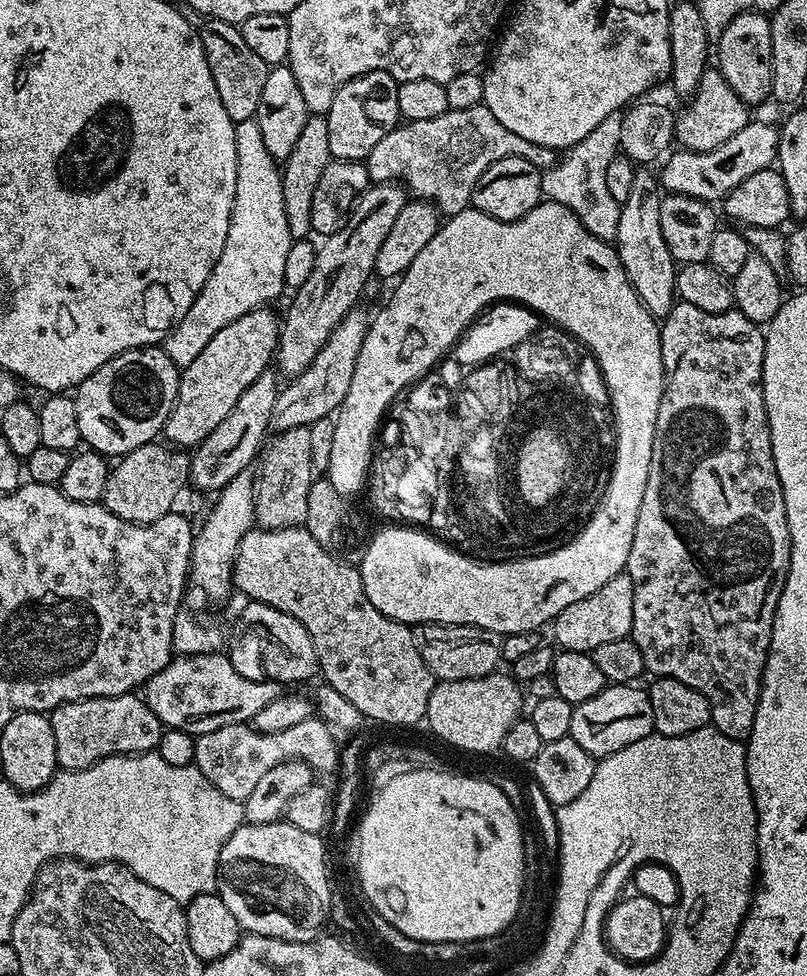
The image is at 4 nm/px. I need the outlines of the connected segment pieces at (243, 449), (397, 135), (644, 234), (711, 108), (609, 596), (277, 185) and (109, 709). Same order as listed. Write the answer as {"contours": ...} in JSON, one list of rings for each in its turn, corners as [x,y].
{"contours":[[[[269,370],[254,378],[254,382],[250,382],[242,398],[238,398],[234,410],[230,410],[230,414],[226,414],[226,418],[222,418],[222,422],[218,422],[218,426],[210,430],[207,438],[196,445],[188,466],[191,487],[201,488],[204,492],[212,492],[211,494],[219,493],[242,470],[253,466],[270,432],[272,411],[278,391],[275,375],[277,376],[275,371]]],[[[479,104],[469,108],[449,108],[438,114],[438,118],[425,118],[422,122],[397,124],[394,130],[390,130],[390,134],[386,134],[386,138],[382,138],[382,142],[378,142],[378,146],[374,146],[374,150],[370,150],[366,163],[369,181],[377,184],[399,182],[415,199],[435,204],[437,213],[450,217],[471,205],[474,182],[478,182],[478,178],[482,178],[484,171],[494,162],[507,156],[522,158],[541,170],[552,167],[558,159],[553,149],[526,142],[526,138],[506,130],[506,126],[502,126],[502,122],[490,114],[485,104]]],[[[640,166],[636,169],[630,198],[620,209],[614,247],[626,270],[626,278],[630,278],[630,286],[634,286],[642,306],[646,306],[650,315],[662,318],[678,300],[676,294],[678,265],[672,259],[670,249],[666,247],[666,238],[662,238],[662,210],[660,209],[662,189],[657,173],[651,172],[652,170],[648,166]]],[[[710,66],[702,74],[702,82],[698,82],[696,93],[687,101],[688,104],[676,116],[675,143],[689,152],[705,152],[714,150],[714,146],[722,146],[726,138],[734,138],[742,126],[750,123],[749,105],[734,94],[730,82],[720,73],[719,67]]],[[[626,574],[610,578],[606,586],[594,590],[582,602],[566,606],[551,621],[552,636],[560,643],[559,647],[566,652],[591,653],[606,642],[618,642],[631,633],[634,622],[634,582]]],[[[256,119],[241,120],[236,124],[234,134],[236,147],[236,193],[234,194],[234,210],[230,214],[230,230],[226,234],[226,246],[222,246],[222,258],[210,270],[210,278],[206,278],[206,286],[194,298],[190,310],[182,314],[182,318],[168,331],[168,337],[162,341],[165,354],[177,368],[183,370],[202,354],[203,348],[210,343],[210,338],[222,330],[222,326],[230,326],[234,318],[242,318],[242,314],[250,314],[250,310],[271,305],[271,300],[280,296],[284,288],[284,275],[288,272],[288,255],[292,252],[294,241],[290,234],[290,226],[286,226],[286,205],[282,202],[281,169],[278,162],[270,154],[266,142],[262,138],[262,130],[258,130]]],[[[131,692],[66,702],[50,713],[50,719],[54,730],[57,765],[69,772],[94,766],[94,762],[102,758],[157,751],[166,730],[158,714],[150,710],[143,695]]]]}

